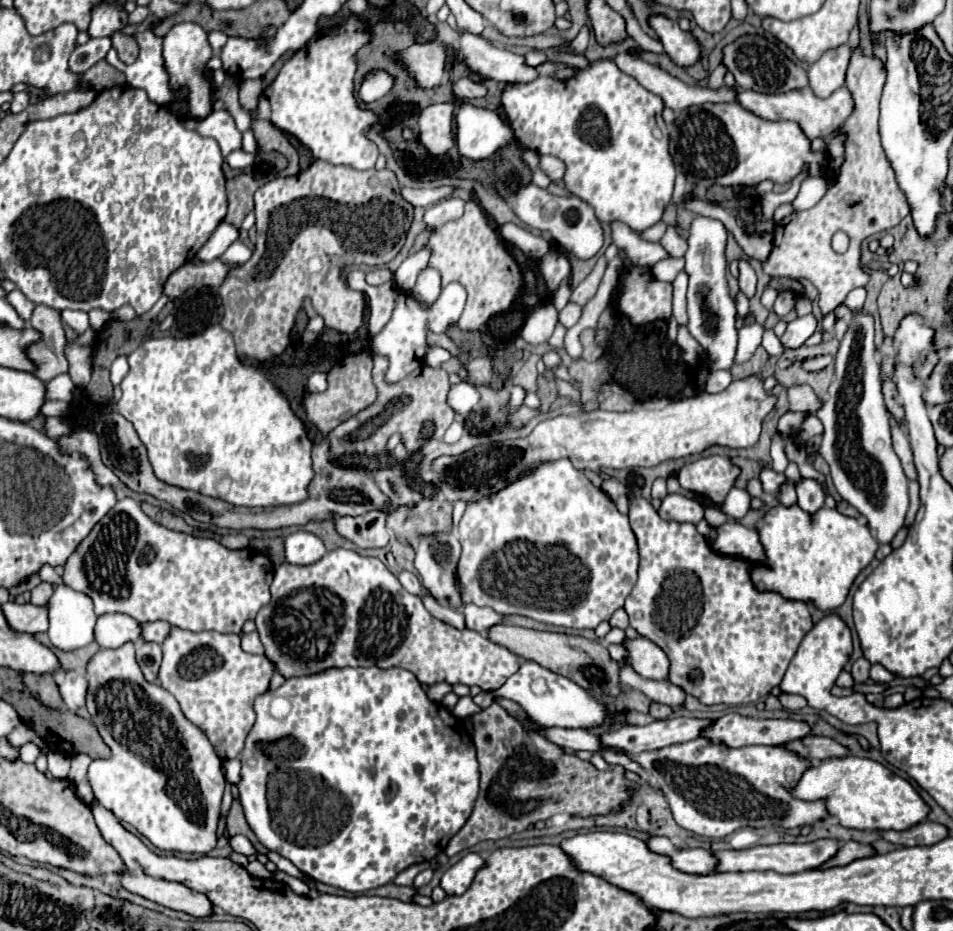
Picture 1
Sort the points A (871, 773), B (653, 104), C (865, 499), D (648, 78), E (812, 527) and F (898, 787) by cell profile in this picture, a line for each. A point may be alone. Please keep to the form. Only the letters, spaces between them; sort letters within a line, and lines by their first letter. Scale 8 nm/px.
A F
B
C
D
E

